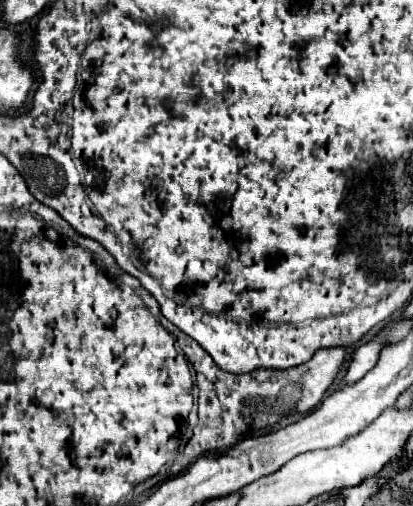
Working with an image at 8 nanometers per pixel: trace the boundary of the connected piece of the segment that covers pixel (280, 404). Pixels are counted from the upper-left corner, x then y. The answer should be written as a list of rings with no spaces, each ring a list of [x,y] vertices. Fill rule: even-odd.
[[[194,342],[194,370],[196,370],[196,386],[198,386],[200,420],[194,426],[192,438],[188,440],[186,448],[178,454],[176,462],[170,466],[170,476],[184,470],[202,454],[226,450],[238,444],[238,440],[246,438],[248,434],[270,428],[286,414],[312,410],[322,400],[324,392],[336,378],[344,362],[344,356],[346,356],[346,348],[338,346],[338,348],[320,350],[306,364],[290,370],[256,370],[250,374],[230,374],[220,370],[214,364],[214,360],[210,360],[208,352]]]

